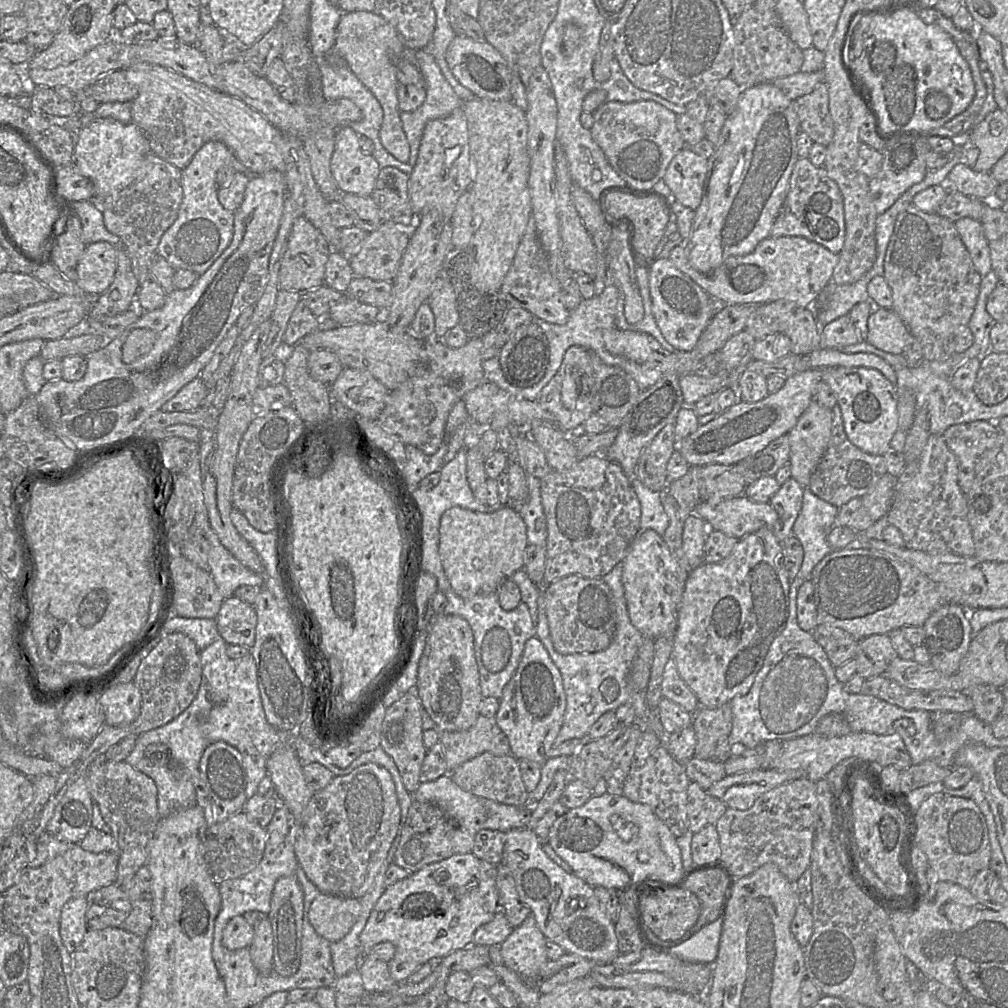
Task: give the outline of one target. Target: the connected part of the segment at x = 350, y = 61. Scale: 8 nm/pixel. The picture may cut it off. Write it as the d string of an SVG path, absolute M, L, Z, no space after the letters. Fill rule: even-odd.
M356 11L356 12L350 12L350 13L344 13L338 23L337 30L336 30L336 39L335 44L333 47L333 50L328 54L328 61L331 66L333 67L347 67L350 69L350 71L361 81L361 83L371 91L371 93L377 98L379 104L382 107L383 110L383 121L379 130L379 138L383 145L383 147L392 154L396 159L403 163L407 163L409 160L409 153L410 153L410 146L406 137L406 134L402 127L402 121L400 118L400 108L399 108L399 102L398 102L398 96L397 96L397 86L398 86L398 80L396 75L396 64L399 58L404 54L406 50L412 50L407 48L401 38L399 37L396 30L378 13L368 12L368 11Z

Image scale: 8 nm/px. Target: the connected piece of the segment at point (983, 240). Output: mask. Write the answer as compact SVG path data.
M964 217L954 222L976 271L984 277L992 270L989 242L979 220Z

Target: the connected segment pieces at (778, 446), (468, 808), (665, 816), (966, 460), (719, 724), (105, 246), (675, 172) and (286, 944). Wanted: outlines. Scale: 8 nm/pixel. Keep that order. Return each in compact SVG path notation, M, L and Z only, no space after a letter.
M787 435L770 442L763 450L734 464L734 470L747 483L765 476L774 476L779 468L789 464L790 445Z
M449 774L433 781L421 782L412 793L412 798L437 805L468 833L476 834L487 819L482 798L463 790Z
M659 746L642 766L634 766L632 763L623 788L626 798L651 807L676 838L685 835L689 830L687 791L691 780L683 764L676 760L666 747Z
M985 420L953 425L944 432L945 443L957 458L958 484L963 494L973 486L978 457L993 448L999 433L994 422Z
M730 703L710 709L701 707L693 716L692 728L696 735L694 756L699 759L712 759L719 739L726 739L732 729Z
M104 241L86 246L77 265L76 284L89 295L101 295L112 284L117 269L117 247Z
M687 147L678 151L663 177L672 193L672 200L695 211L702 200L707 171L707 158Z
M296 875L282 877L275 883L271 908L267 914L273 932L272 971L288 977L295 974L301 960L301 940L303 935L304 894Z

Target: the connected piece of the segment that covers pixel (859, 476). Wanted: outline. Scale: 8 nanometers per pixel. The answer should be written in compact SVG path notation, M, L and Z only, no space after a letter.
M839 405L832 408L832 431L828 447L813 472L808 487L822 500L841 507L850 499L862 497L871 491L878 480L887 473L885 458L863 452L847 438Z

